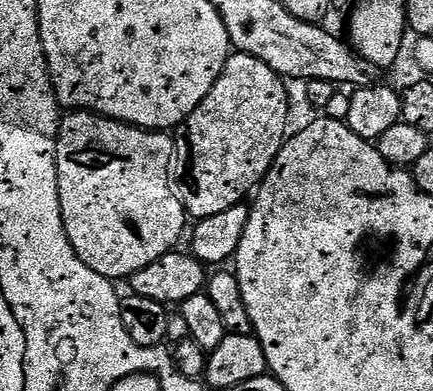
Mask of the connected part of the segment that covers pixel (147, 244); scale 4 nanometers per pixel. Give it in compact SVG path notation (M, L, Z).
M75 110L67 113L58 123L58 195L60 196L60 208L62 219L68 240L72 248L78 253L78 258L88 264L100 276L111 280L129 280L140 268L148 268L156 260L171 253L182 234L182 229L188 223L188 215L185 206L182 205L181 197L174 195L174 186L170 183L170 161L176 158L176 142L169 133L157 130L143 130L140 126L127 126L125 122L118 122L115 118L106 118L102 114L92 114L88 110Z

